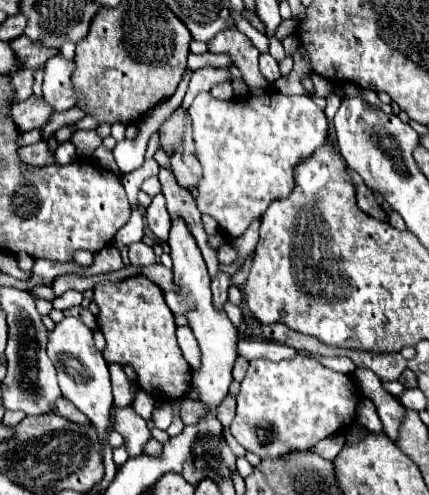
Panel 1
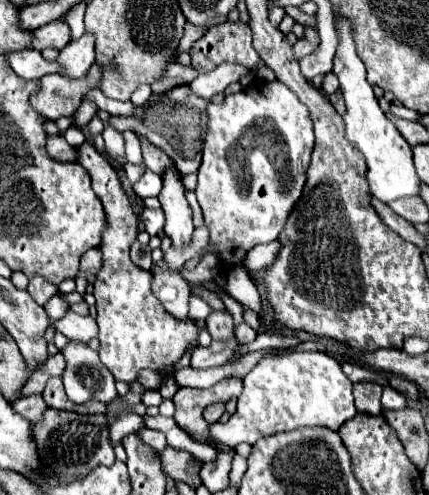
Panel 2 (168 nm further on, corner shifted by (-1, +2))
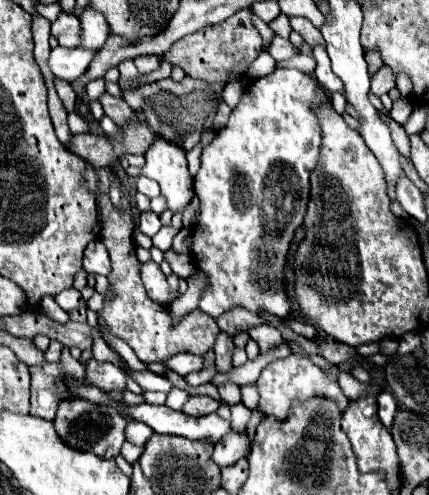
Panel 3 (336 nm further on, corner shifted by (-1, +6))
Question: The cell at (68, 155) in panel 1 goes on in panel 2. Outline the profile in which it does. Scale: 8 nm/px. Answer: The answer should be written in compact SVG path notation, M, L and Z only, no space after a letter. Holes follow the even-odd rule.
M71 126L67 132L63 134L66 139L73 148L77 148L79 144L83 144L85 142L85 136L83 136L83 130L79 130L79 128L75 128L75 126Z

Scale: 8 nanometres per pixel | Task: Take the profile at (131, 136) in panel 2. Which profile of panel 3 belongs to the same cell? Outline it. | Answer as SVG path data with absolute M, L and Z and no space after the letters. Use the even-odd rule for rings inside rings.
M137 178L137 190L143 192L147 198L159 196L159 184L155 184L155 180L151 178Z

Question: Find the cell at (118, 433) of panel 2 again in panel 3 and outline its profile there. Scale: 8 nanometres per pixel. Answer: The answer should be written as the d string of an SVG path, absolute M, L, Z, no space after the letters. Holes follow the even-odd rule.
M125 442L123 448L121 448L121 456L123 456L129 464L135 464L135 462L139 460L139 456L141 456L141 448L137 448L137 446Z

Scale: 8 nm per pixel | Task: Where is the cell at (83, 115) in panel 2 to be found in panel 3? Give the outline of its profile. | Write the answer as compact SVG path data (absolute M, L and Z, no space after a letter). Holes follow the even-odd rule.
M99 78L99 80L87 82L85 92L87 92L87 98L89 98L89 100L97 100L97 98L105 92L105 80L103 80L103 78Z

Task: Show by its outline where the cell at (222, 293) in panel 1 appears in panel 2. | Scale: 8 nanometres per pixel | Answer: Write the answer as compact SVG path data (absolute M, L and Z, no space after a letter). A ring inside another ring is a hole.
M213 310L205 322L207 322L207 330L213 338L219 338L219 340L233 338L233 318L231 318L229 310Z

